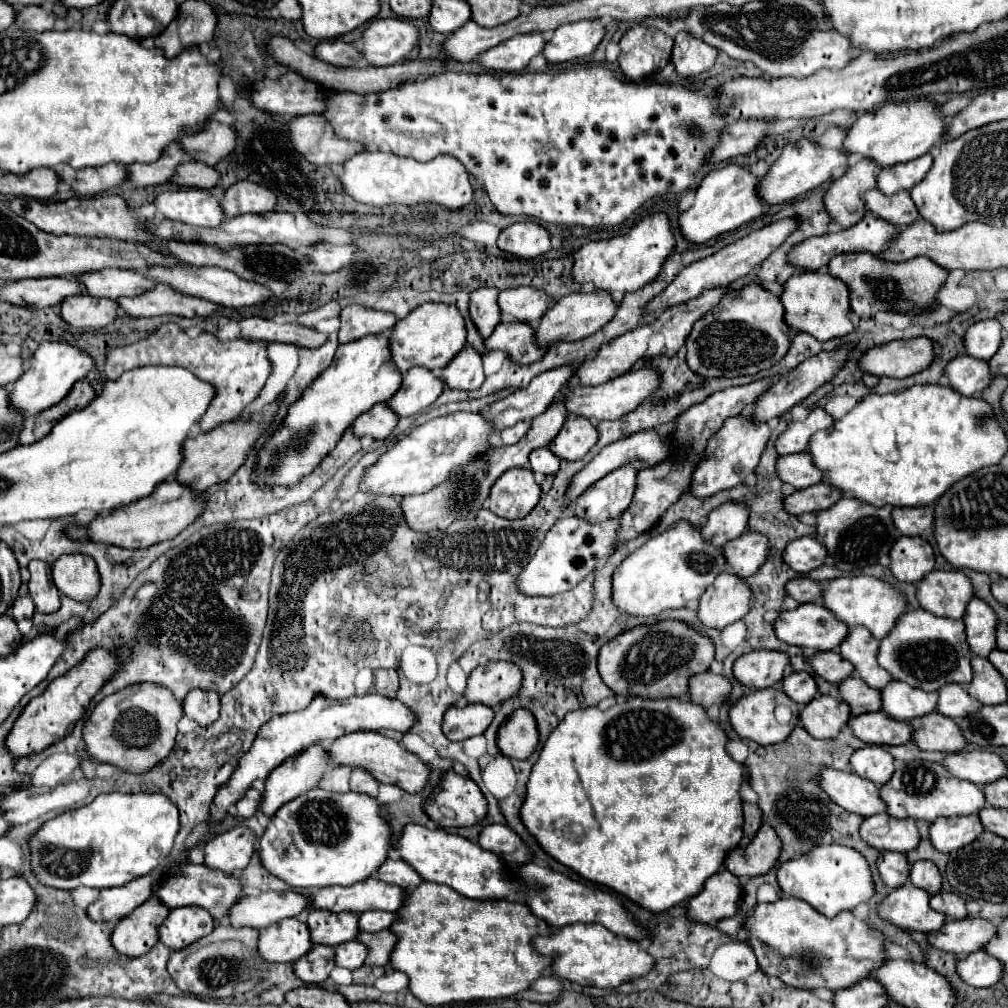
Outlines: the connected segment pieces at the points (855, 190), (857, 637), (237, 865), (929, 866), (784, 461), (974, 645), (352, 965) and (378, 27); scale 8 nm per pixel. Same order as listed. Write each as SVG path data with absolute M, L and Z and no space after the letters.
M861 159L853 167L845 171L843 177L831 183L831 187L823 195L823 207L831 219L831 223L847 229L861 221L865 215L865 203L861 195L875 187L877 165L873 161Z
M853 627L849 637L843 641L843 647L839 647L839 653L843 659L853 663L855 675L861 677L869 687L883 689L893 681L891 675L887 675L887 671L883 671L883 667L877 663L879 639L875 639L865 627Z
M237 825L225 833L219 833L205 845L205 865L221 869L227 875L237 875L251 861L255 843L255 833L245 825Z
M917 861L911 867L911 875L909 877L911 877L911 883L915 887L927 889L931 895L941 891L941 873L935 867L935 863L931 863L931 861Z
M795 453L787 457L779 457L777 473L783 483L793 485L795 489L805 489L823 481L823 471L813 465L811 453Z
M973 597L967 605L965 613L965 631L971 653L977 657L987 657L995 645L995 631L997 631L997 613L979 597Z
M357 939L353 941L347 941L347 943L341 943L337 949L335 949L335 963L339 967L347 967L347 969L357 969L359 965L363 965L365 957L367 957L367 947L363 947L363 943L359 943Z
M375 19L363 33L365 59L379 65L403 61L419 41L419 29L405 19Z

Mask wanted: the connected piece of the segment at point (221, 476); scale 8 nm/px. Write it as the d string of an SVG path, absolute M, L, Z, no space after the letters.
M273 401L251 423L231 421L231 423L225 423L221 427L215 427L209 433L199 433L197 437L185 439L185 443L183 443L183 463L179 465L179 471L175 473L175 479L183 487L187 487L191 491L197 491L197 493L203 493L209 487L227 481L237 471L237 467L245 461L249 449L255 445L259 433L265 431L265 423L273 419L277 407L279 407L279 401Z

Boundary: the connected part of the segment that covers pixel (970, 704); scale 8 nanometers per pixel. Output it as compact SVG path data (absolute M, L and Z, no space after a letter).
M949 683L949 685L945 685L945 687L939 689L937 711L943 713L945 717L963 719L963 717L973 715L975 711L979 711L979 707L983 707L983 703L979 703L977 699L973 699L963 685Z

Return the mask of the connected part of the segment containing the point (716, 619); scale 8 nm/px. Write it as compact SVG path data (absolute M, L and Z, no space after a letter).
M723 571L699 601L699 619L707 627L723 629L747 615L751 609L751 587L731 571Z

